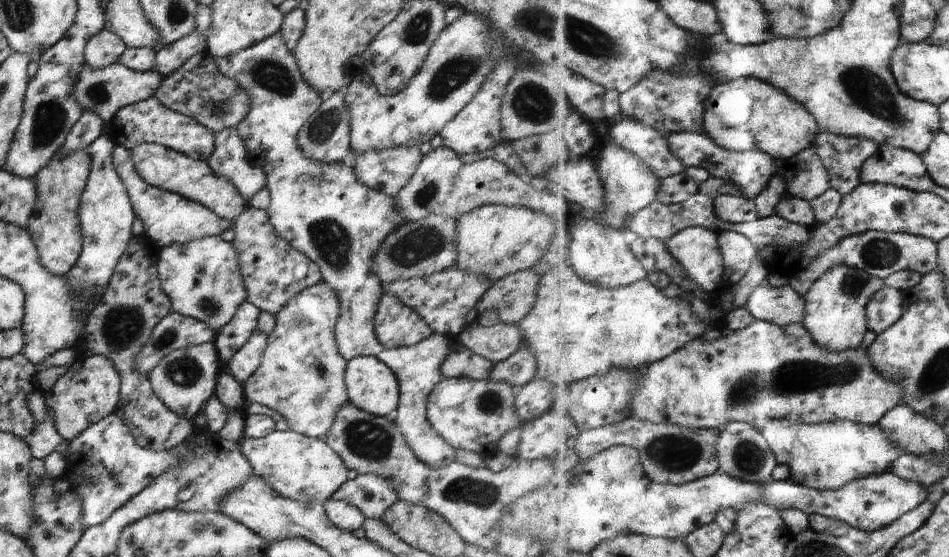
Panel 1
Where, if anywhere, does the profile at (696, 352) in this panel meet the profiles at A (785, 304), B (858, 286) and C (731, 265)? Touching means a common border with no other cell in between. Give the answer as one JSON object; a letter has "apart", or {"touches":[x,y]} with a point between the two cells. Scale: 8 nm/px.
{"A":{"touches":[777,324]},"B":{"touches":[825,347]},"C":"apart"}

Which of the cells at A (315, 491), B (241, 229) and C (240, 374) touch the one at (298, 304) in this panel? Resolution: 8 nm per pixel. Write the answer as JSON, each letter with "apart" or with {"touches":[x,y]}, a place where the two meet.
{"A":{"touches":[303,434]},"B":{"touches":[295,294]},"C":{"touches":[258,361]}}

